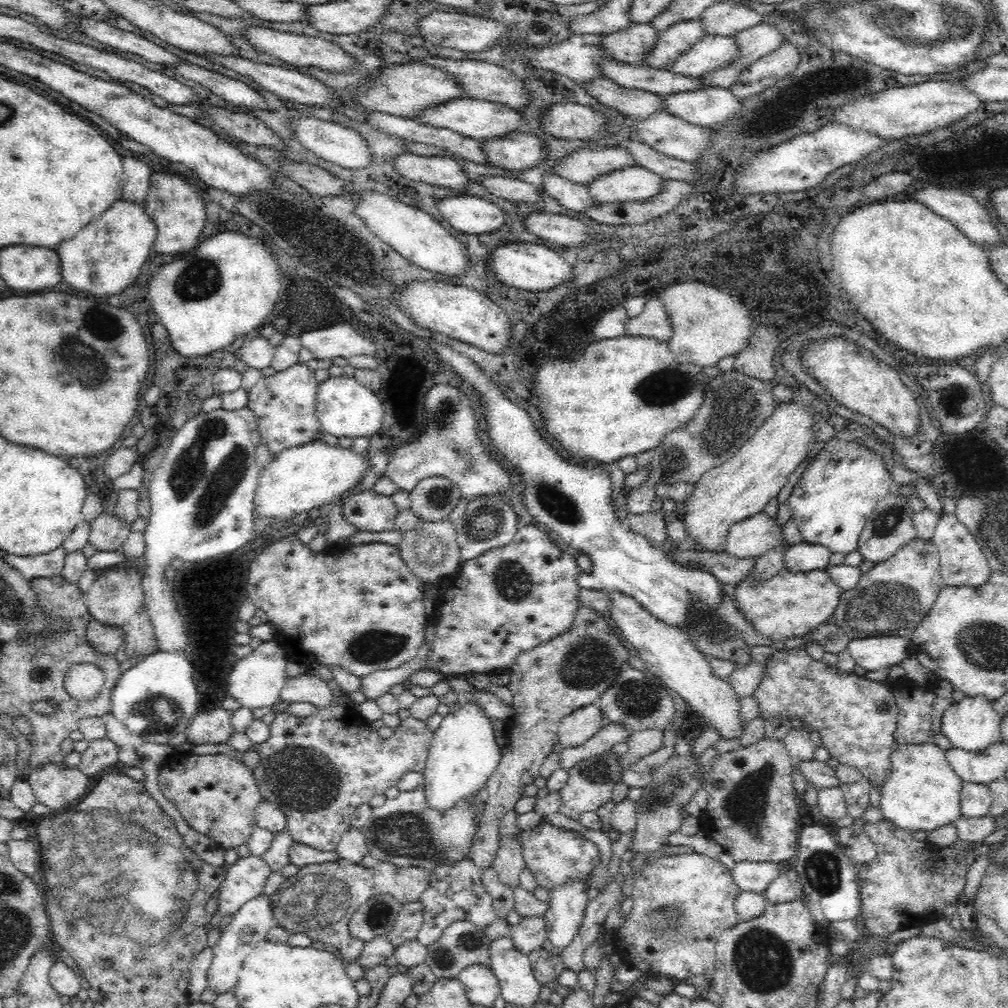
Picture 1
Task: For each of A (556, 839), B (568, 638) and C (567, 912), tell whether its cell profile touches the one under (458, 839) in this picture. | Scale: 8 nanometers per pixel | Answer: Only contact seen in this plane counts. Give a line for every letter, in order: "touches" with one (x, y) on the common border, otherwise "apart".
A: apart
B: touches (471, 843)
C: apart

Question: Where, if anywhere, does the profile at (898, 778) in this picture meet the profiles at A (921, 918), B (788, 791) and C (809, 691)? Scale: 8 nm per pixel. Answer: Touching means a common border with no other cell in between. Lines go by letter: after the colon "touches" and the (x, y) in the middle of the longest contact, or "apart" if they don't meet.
A: touches (898, 826)
B: apart
C: touches (890, 767)

